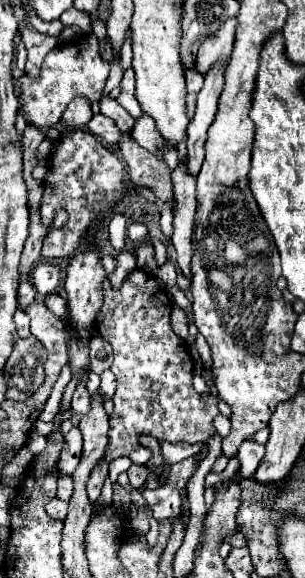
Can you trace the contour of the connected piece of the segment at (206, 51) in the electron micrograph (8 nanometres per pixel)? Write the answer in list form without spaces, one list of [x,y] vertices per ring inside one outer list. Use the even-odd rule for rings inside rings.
[[[228,18],[216,34],[208,36],[200,44],[198,56],[196,56],[198,58],[198,70],[200,70],[200,74],[206,74],[214,60],[228,60],[230,58],[236,28],[238,28],[238,20],[236,18]]]

